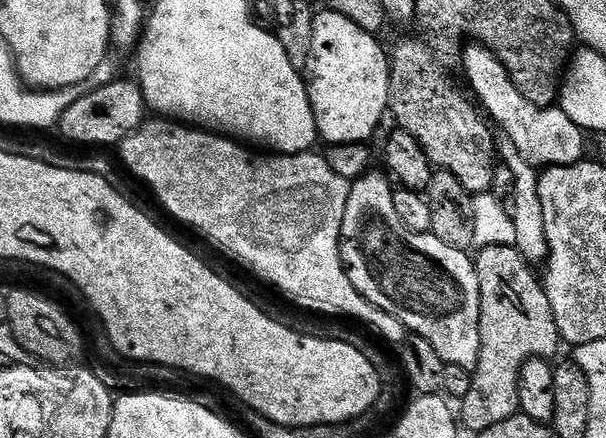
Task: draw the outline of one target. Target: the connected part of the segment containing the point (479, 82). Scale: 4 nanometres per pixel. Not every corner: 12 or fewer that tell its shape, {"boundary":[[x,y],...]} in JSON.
{"boundary":[[473,42],[461,56],[484,115],[528,164],[582,163],[586,133],[519,94]]}

